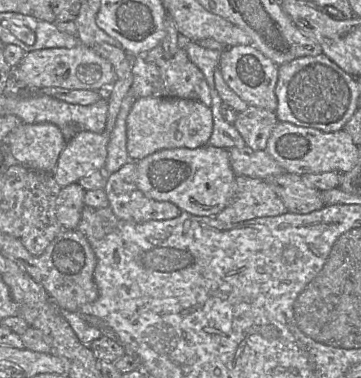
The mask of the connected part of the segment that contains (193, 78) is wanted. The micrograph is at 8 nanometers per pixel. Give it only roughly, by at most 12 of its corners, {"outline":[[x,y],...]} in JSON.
{"outline":[[184,48],[170,59],[132,58],[129,94],[211,107],[201,70]]}

